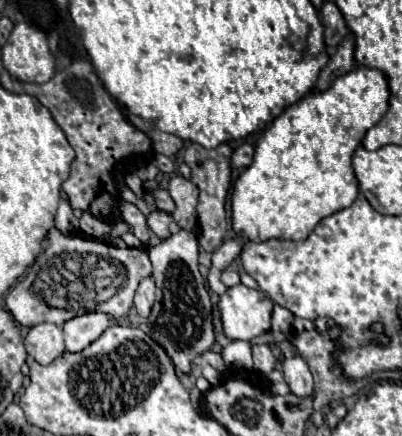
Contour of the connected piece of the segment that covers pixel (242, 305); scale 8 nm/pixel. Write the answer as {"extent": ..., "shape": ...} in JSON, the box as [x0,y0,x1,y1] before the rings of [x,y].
{"extent":[218,284,272,340],"shape":[[[244,284],[228,288],[218,302],[222,330],[230,340],[252,340],[270,330],[272,300]]]}

